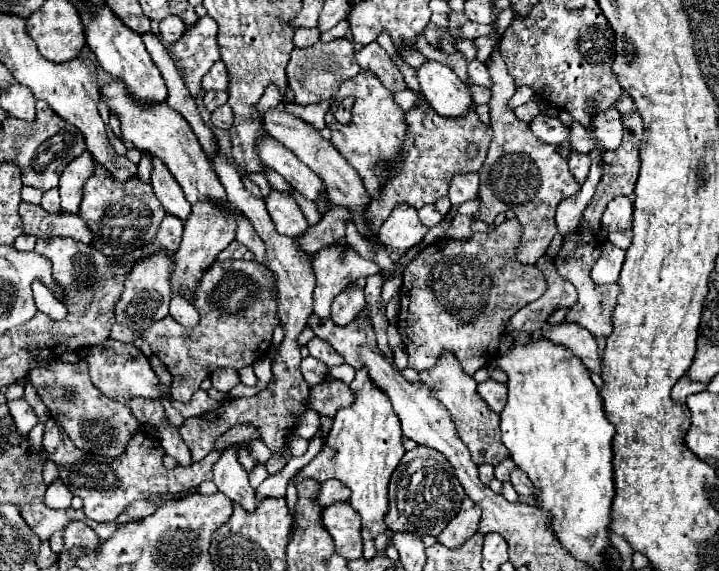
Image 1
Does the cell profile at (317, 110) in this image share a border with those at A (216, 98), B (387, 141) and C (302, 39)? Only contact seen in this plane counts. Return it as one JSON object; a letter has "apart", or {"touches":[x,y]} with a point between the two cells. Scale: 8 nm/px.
{"A":"apart","B":{"touches":[324,117]},"C":"apart"}

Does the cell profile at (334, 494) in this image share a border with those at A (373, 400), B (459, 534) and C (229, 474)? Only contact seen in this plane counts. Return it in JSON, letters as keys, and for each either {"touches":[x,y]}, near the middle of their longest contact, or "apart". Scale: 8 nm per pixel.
{"A":{"touches":[340,482]},"B":"apart","C":"apart"}

